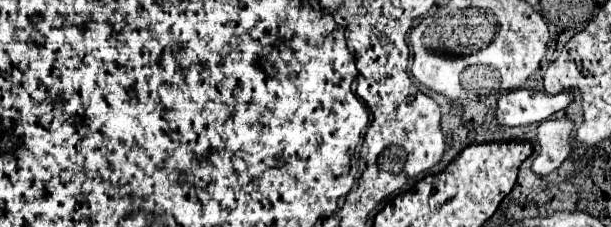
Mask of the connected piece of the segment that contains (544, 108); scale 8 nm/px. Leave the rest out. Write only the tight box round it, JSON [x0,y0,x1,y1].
[497,89,573,125]

